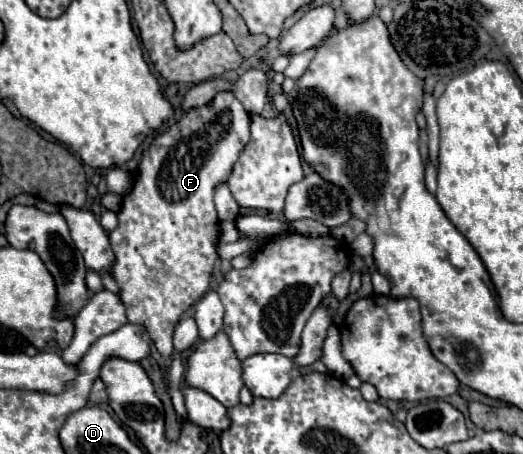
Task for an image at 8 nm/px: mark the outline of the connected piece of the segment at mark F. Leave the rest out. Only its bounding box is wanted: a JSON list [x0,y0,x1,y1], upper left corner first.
[110,91,250,357]

